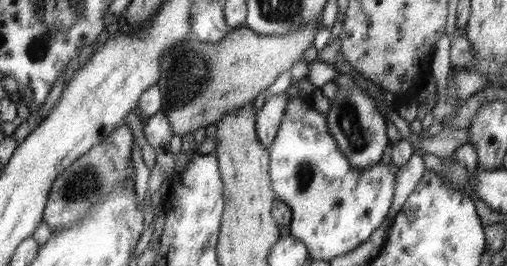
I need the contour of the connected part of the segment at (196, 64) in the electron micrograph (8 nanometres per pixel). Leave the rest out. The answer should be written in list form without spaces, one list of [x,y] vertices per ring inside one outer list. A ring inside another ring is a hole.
[[[319,17],[319,22],[315,20],[311,22],[310,25],[307,26],[299,26],[297,30],[290,31],[287,34],[281,35],[263,35],[259,34],[256,31],[253,31],[251,28],[245,25],[244,27],[237,28],[231,30],[227,33],[226,37],[223,38],[219,43],[205,43],[203,40],[198,40],[193,36],[188,36],[183,43],[179,43],[179,47],[175,47],[173,51],[169,51],[166,57],[162,59],[161,67],[160,67],[160,78],[157,81],[157,85],[160,87],[160,92],[162,93],[163,105],[160,109],[163,112],[169,123],[171,124],[171,129],[174,135],[184,136],[187,133],[194,133],[199,129],[199,127],[206,128],[211,124],[218,123],[218,121],[227,113],[241,109],[245,107],[245,105],[251,103],[261,91],[265,92],[265,89],[268,89],[269,85],[279,77],[279,75],[283,75],[287,69],[291,69],[297,61],[301,61],[303,59],[303,55],[305,55],[305,51],[313,45],[313,37],[315,37],[315,33],[321,25],[321,17]]]

